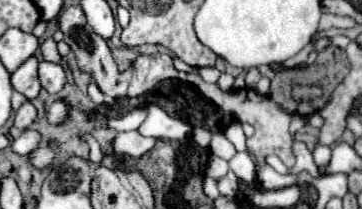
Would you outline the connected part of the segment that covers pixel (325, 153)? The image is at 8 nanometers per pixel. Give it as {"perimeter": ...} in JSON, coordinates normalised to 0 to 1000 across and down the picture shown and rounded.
{"perimeter":[[[876,694],[876,713],[865,722],[865,751],[870,751],[870,780],[881,799],[903,799],[909,789],[909,761],[914,761],[914,713],[909,703],[892,703],[892,694]]]}

